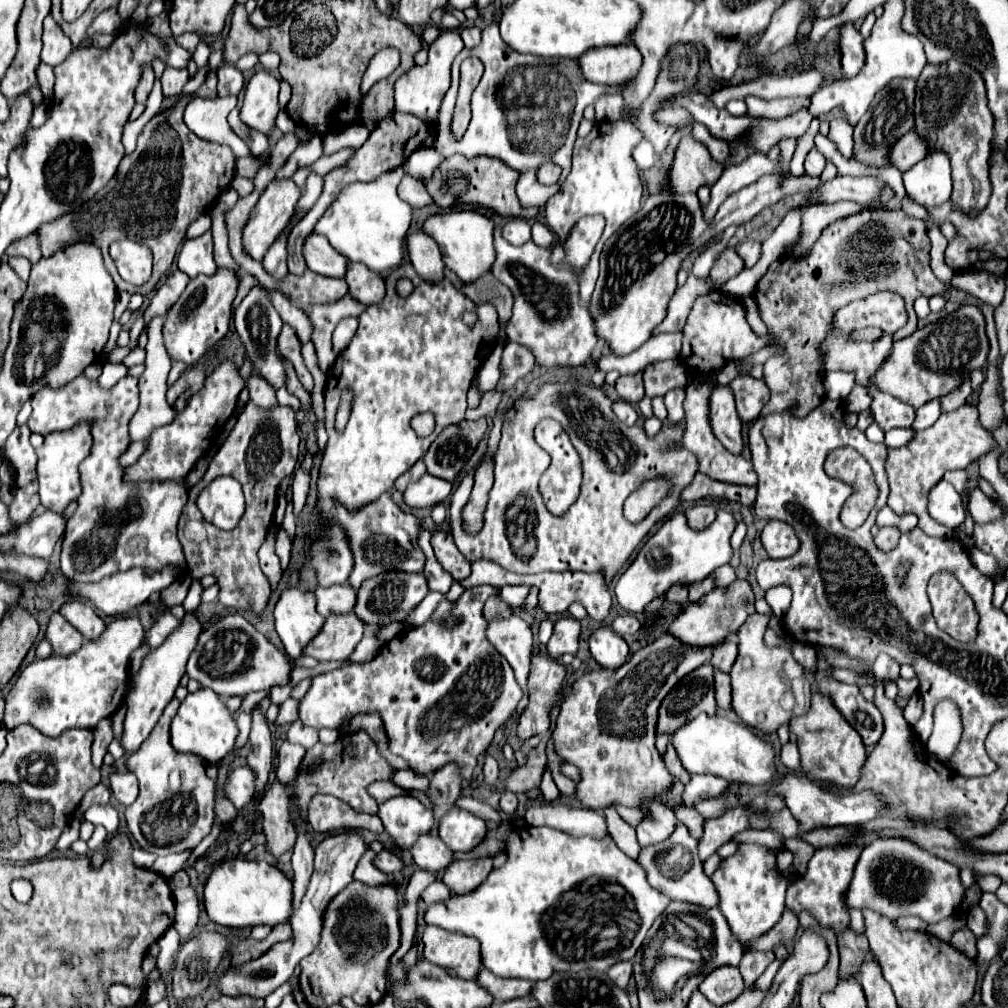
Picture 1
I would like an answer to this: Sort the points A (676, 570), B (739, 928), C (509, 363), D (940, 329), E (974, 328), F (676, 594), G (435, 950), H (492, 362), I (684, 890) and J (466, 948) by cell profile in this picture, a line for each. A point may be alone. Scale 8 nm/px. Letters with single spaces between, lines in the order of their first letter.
A
B
C
D E
F
G J
H
I

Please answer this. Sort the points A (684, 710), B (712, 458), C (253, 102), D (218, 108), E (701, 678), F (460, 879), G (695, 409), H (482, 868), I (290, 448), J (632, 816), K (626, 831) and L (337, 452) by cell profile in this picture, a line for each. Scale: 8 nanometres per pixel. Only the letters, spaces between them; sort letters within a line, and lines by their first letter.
A E
B G
C
D
F H
I
J
K
L

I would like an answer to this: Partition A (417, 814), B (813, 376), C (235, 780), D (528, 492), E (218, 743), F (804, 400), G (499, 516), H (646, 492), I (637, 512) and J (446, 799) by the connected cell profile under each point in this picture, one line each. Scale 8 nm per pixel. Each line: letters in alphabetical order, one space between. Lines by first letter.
A
B F
C
D G
E
H I
J

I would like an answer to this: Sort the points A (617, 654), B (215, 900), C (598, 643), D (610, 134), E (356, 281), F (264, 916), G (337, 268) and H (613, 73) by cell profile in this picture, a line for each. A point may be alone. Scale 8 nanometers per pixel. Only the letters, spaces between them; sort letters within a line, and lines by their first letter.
A C
B F
D
E
G
H

